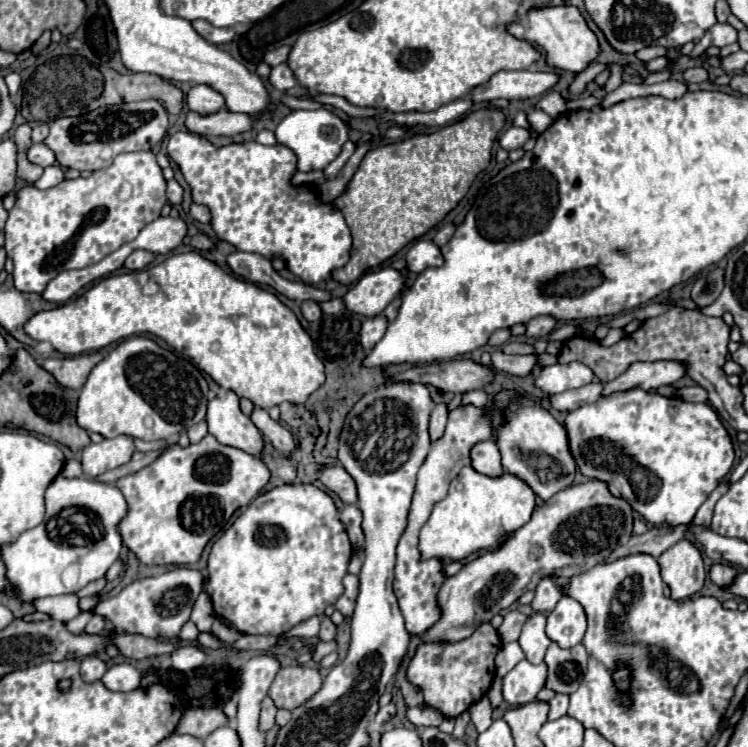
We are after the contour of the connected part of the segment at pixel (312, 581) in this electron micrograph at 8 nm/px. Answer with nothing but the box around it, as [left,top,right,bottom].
[204,484,352,636]

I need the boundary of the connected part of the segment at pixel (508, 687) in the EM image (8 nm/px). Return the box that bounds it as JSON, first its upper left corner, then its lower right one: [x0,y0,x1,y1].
[504,660,546,706]

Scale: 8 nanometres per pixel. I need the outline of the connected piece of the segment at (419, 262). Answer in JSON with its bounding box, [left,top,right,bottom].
[406,240,442,274]

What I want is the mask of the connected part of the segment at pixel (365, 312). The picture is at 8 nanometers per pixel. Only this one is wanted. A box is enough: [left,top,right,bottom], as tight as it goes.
[344,268,404,316]

